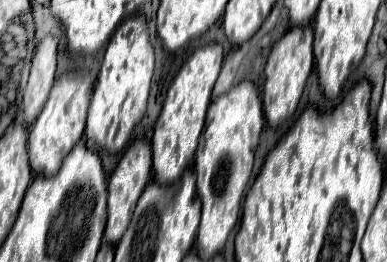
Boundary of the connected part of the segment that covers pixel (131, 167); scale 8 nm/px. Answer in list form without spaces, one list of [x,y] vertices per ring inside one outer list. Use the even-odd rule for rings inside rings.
[[[135,138],[123,152],[119,164],[115,166],[111,178],[109,178],[109,200],[107,200],[107,226],[105,226],[105,242],[117,244],[123,236],[123,230],[127,228],[127,222],[131,220],[131,210],[135,208],[135,202],[139,194],[143,192],[145,184],[151,180],[151,144],[143,138]]]

